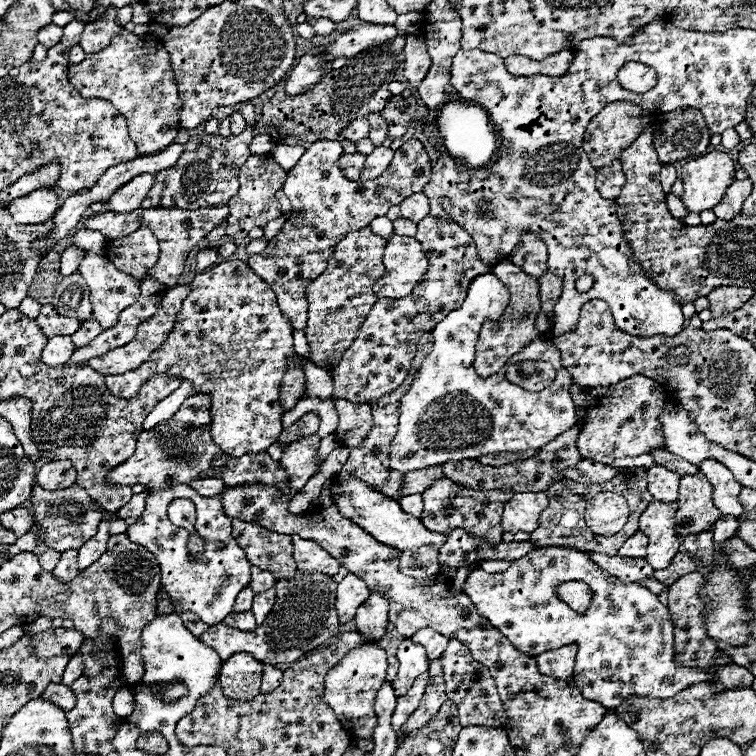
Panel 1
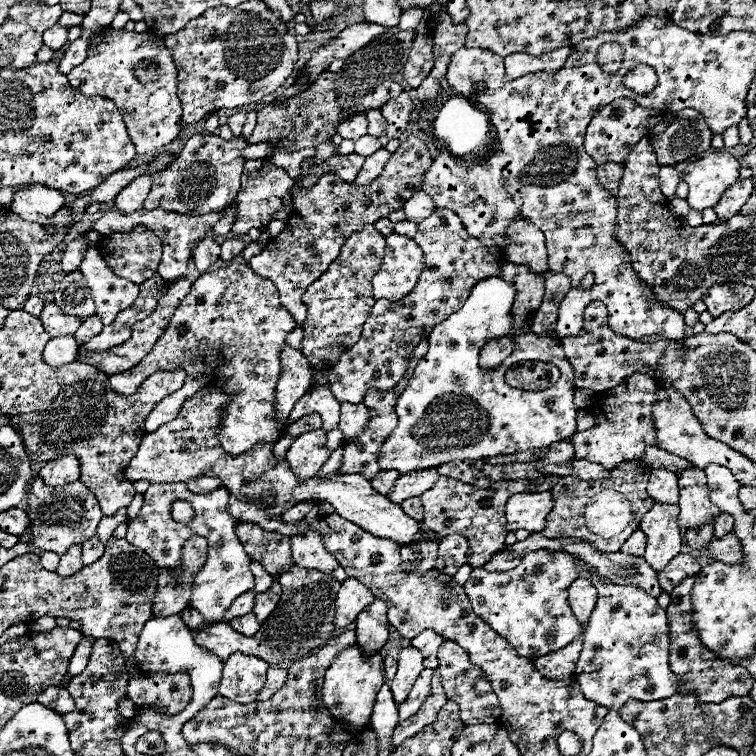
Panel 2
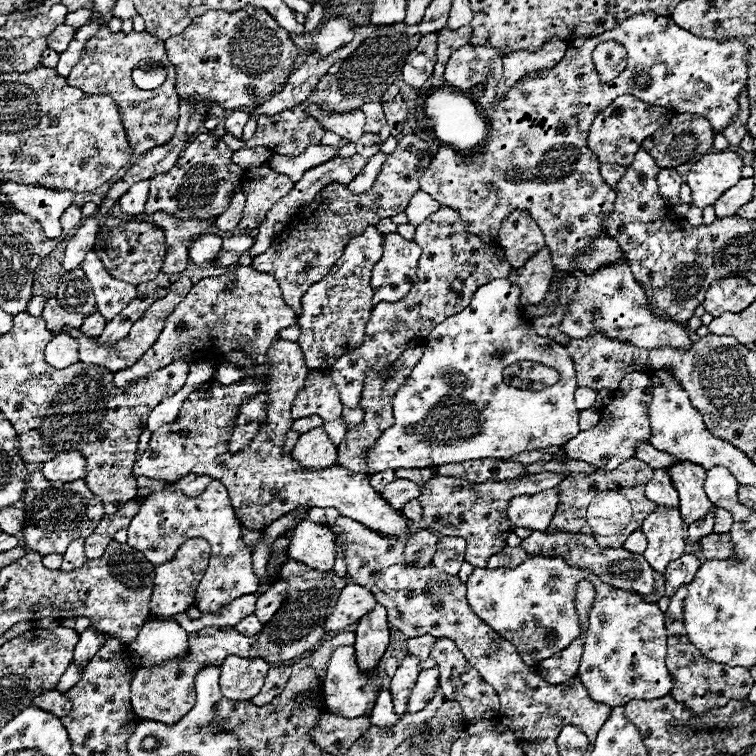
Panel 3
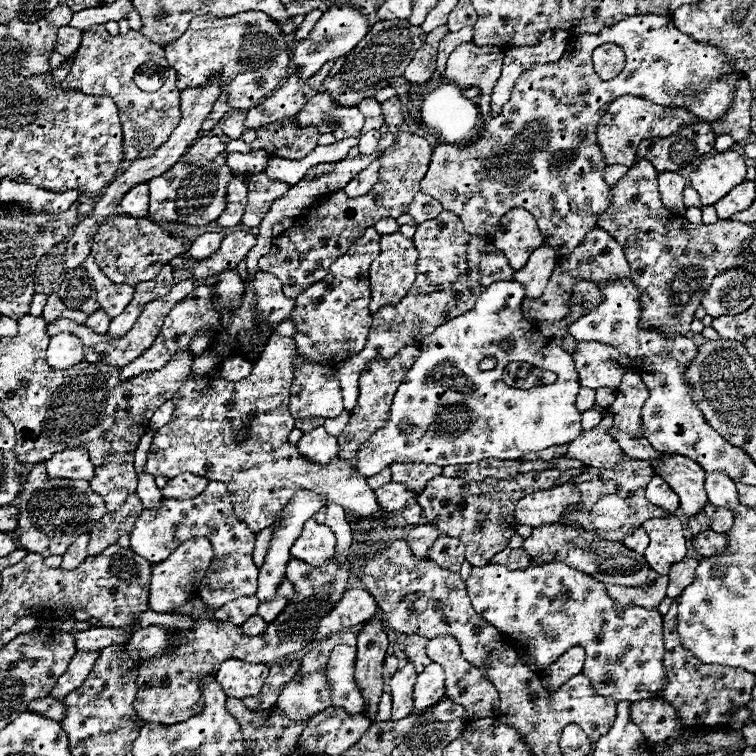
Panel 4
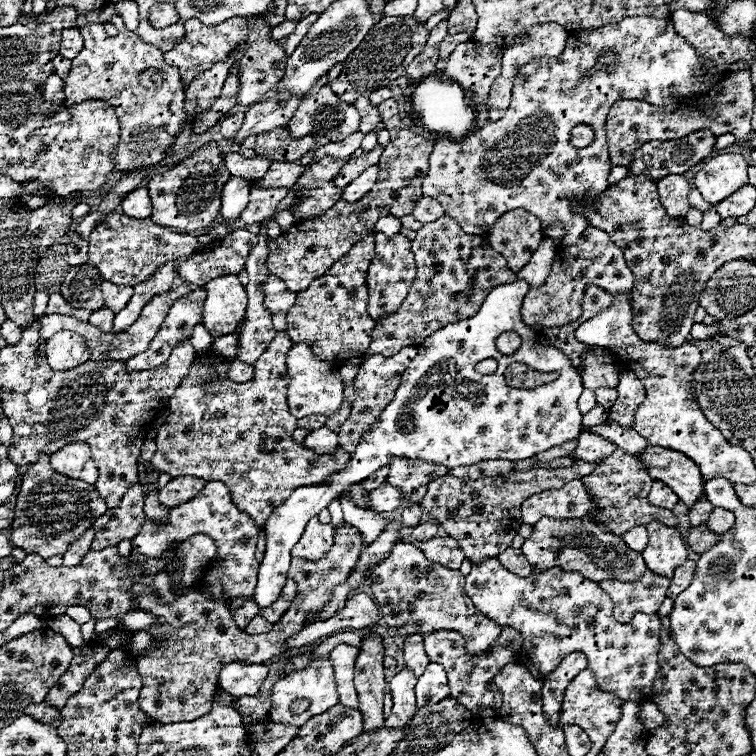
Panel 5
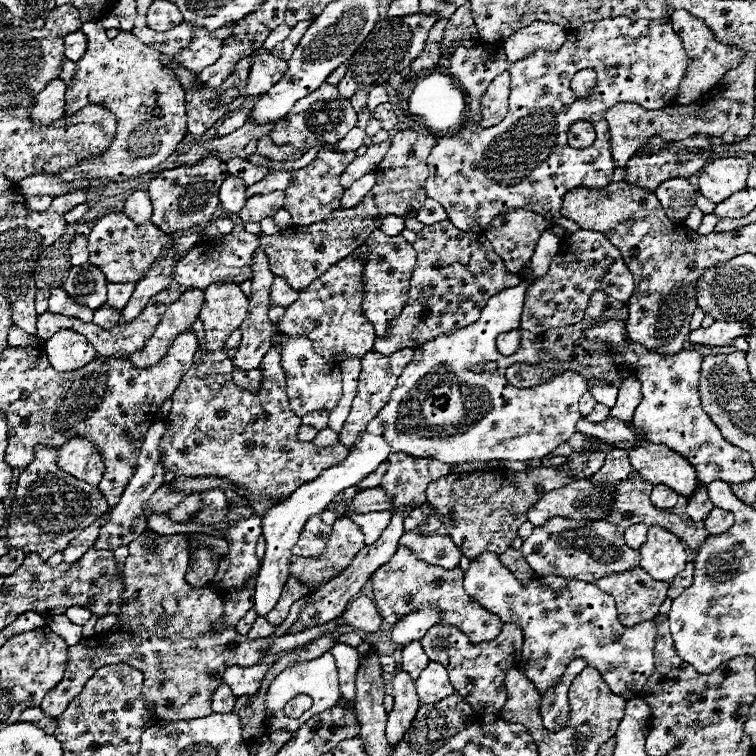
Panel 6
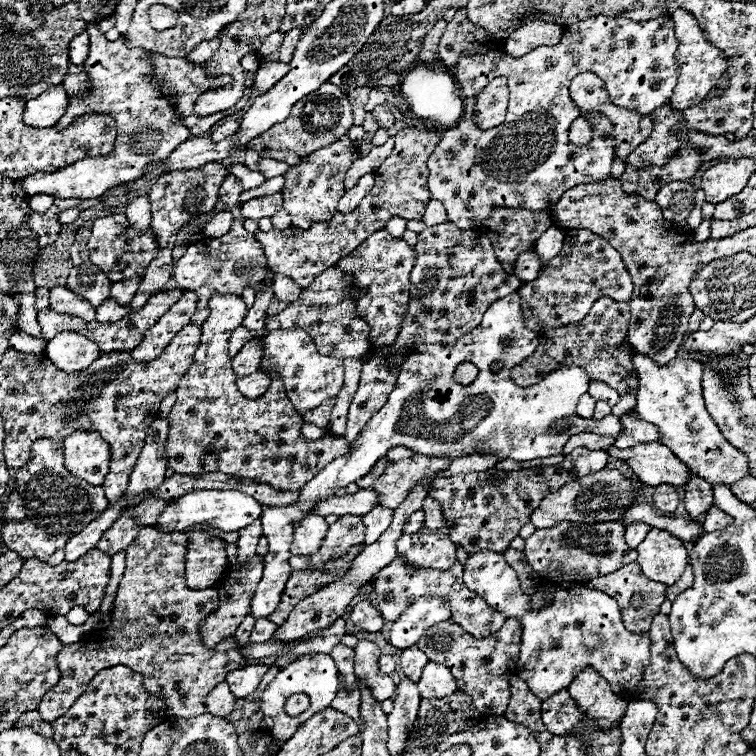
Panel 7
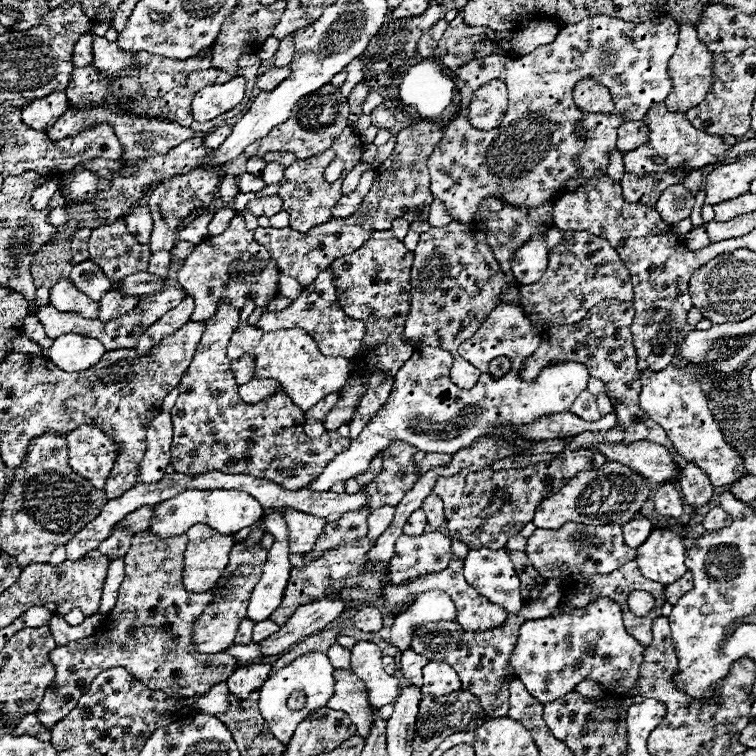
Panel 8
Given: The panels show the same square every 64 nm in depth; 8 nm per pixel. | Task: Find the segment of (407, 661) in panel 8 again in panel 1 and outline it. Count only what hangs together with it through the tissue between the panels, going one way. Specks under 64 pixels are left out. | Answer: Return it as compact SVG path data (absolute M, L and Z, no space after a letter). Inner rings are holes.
M422 628L418 630L414 636L412 636L412 642L414 644L422 644L426 648L426 654L428 654L428 660L438 660L448 644L448 638L434 632L432 628Z

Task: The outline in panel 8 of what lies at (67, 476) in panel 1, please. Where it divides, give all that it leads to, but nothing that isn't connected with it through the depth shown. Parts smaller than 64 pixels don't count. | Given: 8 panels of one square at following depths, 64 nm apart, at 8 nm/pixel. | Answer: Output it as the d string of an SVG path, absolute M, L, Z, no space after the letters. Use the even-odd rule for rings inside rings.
M82 424L68 436L70 466L96 488L104 488L112 466L116 464L120 446L94 424Z

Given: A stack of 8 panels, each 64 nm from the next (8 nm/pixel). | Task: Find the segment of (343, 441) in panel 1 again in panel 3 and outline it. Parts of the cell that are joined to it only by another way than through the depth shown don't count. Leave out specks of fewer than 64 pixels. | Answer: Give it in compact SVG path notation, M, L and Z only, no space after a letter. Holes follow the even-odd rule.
M344 408L344 412L342 412L342 418L344 418L344 422L346 422L346 426L348 428L352 428L352 426L356 426L360 420L362 420L362 410L360 408Z

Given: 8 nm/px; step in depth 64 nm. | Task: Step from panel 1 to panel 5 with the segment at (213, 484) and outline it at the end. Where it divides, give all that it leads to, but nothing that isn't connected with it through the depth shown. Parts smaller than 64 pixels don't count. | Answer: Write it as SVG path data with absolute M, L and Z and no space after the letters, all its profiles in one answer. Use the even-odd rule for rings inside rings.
M178 476L158 490L158 502L164 508L174 508L198 496L202 488L204 488L204 480L194 478L194 476Z

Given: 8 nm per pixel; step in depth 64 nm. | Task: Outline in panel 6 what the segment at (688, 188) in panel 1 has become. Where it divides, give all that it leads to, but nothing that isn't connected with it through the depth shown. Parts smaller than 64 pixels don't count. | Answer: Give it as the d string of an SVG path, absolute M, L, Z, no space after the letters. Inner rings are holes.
M718 158L702 168L698 176L700 192L714 204L720 204L730 194L746 188L748 170L750 162L744 158Z

